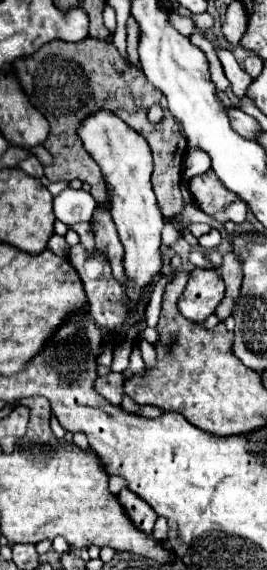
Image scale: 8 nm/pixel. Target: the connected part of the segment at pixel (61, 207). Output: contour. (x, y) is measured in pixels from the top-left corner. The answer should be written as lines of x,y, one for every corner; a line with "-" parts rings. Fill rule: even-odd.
65,189
53,199
55,217
65,225
85,223
91,221
93,211
97,207
97,201
91,197
91,193
85,193
83,189

